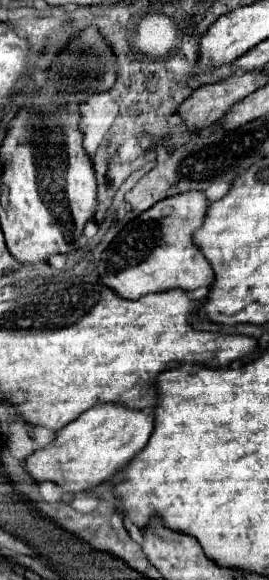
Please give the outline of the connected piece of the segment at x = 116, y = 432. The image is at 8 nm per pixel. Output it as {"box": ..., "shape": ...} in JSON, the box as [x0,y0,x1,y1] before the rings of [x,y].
{"box":[26,405,154,493],"shape":[[[96,405],[56,431],[50,445],[36,449],[26,461],[26,473],[34,483],[52,481],[62,487],[64,493],[78,493],[94,489],[108,481],[120,467],[124,467],[138,451],[144,449],[154,429],[150,413],[132,411],[122,405]]]}

